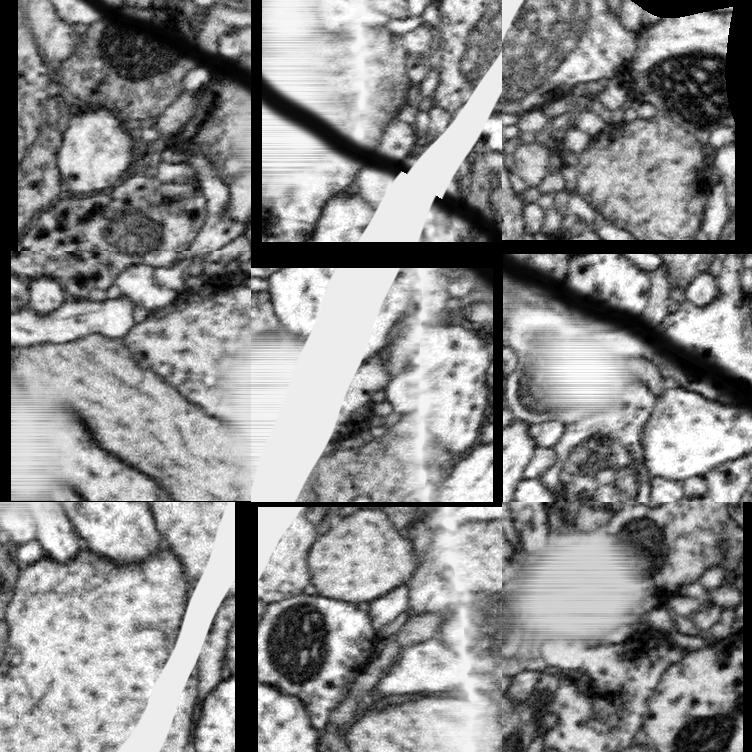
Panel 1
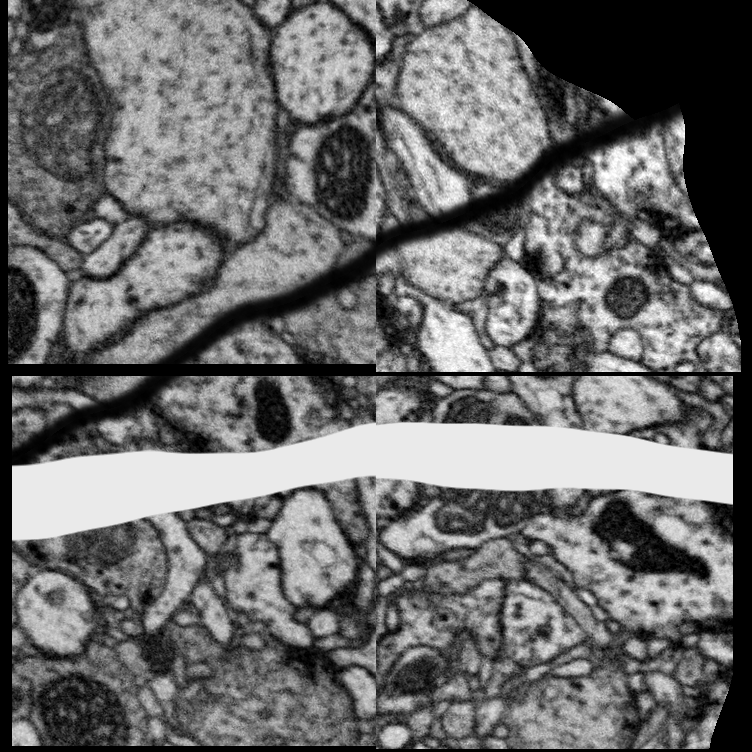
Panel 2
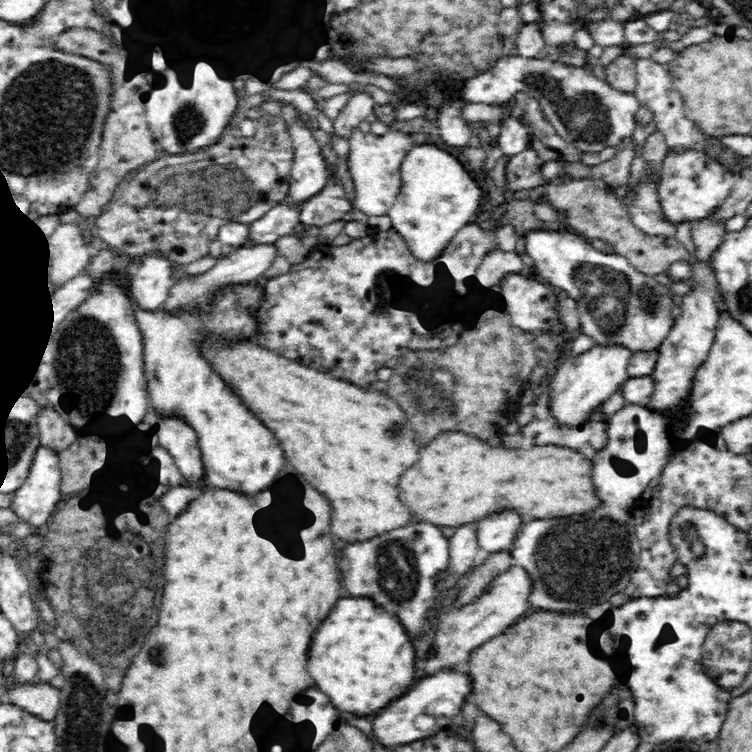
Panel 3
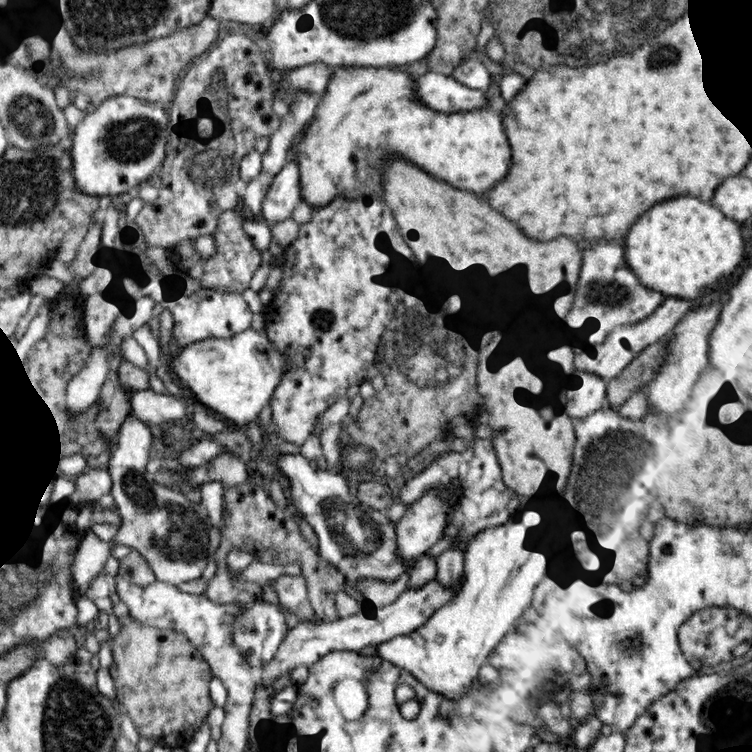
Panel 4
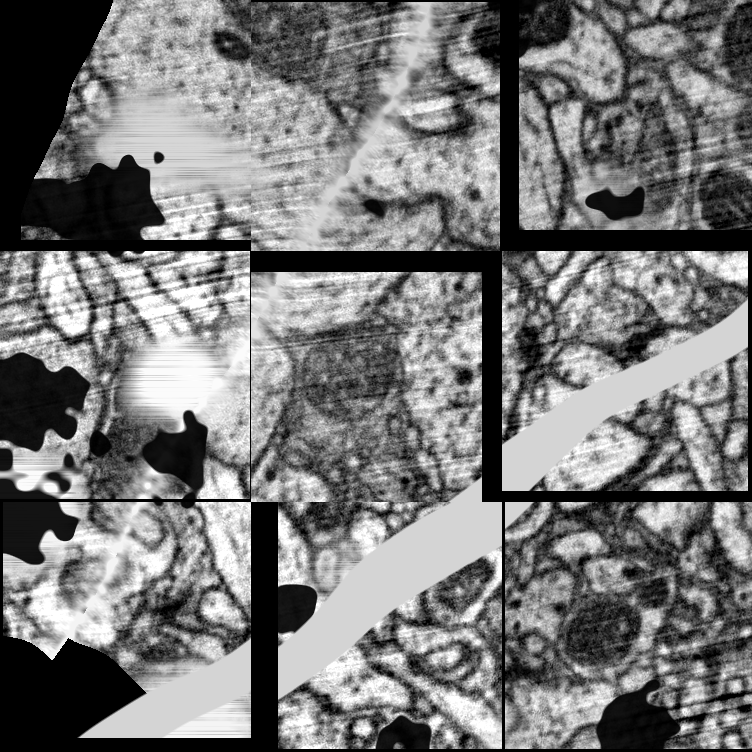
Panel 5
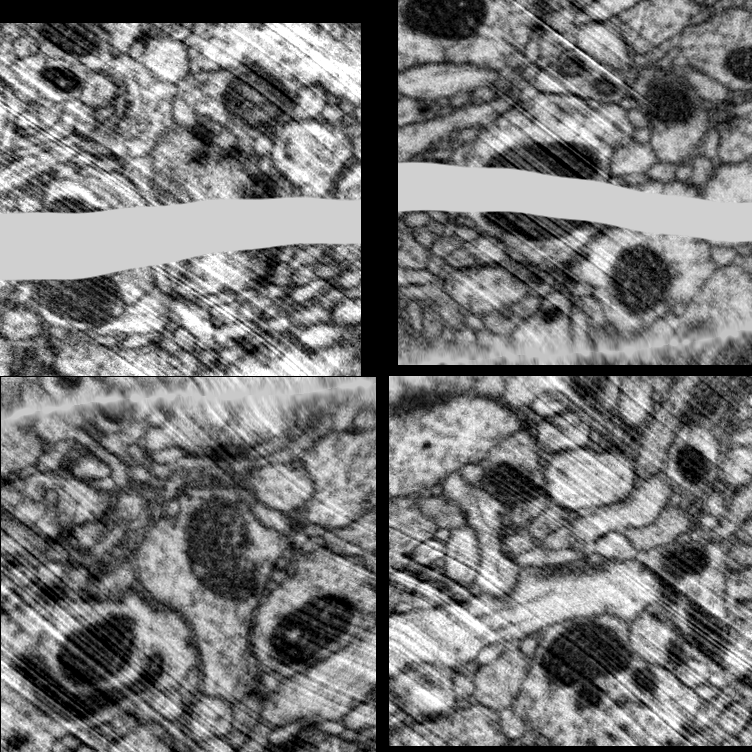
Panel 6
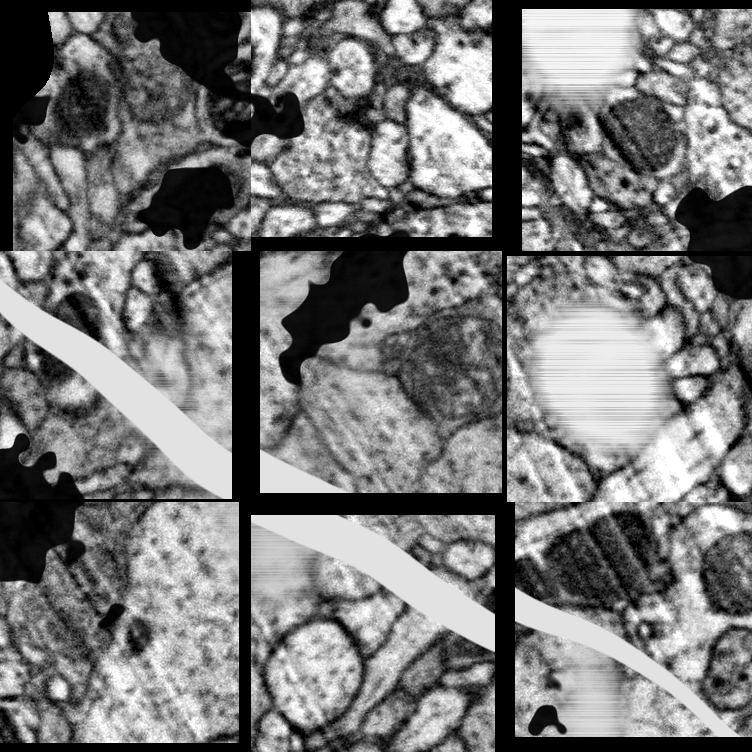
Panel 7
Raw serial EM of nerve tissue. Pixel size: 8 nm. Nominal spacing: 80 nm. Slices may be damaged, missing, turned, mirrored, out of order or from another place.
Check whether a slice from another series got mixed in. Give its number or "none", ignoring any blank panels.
6

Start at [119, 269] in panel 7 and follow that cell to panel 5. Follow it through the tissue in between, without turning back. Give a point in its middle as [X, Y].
[526, 24]

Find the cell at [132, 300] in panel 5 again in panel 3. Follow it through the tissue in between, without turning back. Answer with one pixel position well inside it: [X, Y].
[464, 542]

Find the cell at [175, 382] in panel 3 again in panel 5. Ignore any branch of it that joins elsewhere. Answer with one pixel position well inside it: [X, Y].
[486, 171]

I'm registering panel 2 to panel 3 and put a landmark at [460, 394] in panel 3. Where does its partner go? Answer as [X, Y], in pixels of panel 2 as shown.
[354, 317]

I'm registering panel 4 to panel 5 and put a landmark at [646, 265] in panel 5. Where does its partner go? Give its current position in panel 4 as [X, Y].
[180, 204]

